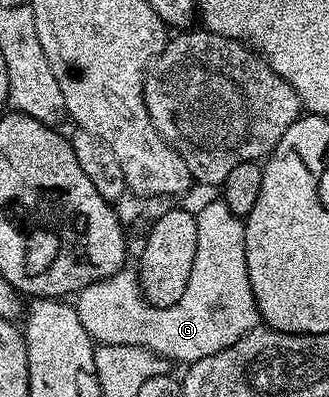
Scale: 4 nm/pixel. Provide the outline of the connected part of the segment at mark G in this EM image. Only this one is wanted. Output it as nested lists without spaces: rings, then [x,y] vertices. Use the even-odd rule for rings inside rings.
[[[221,198],[207,201],[196,210],[195,217],[197,249],[194,265],[183,296],[173,306],[157,308],[149,304],[141,291],[138,269],[133,266],[122,266],[115,274],[99,282],[91,282],[76,293],[79,322],[83,322],[83,330],[87,330],[98,345],[145,348],[170,362],[178,360],[181,366],[188,366],[199,358],[227,350],[227,346],[237,339],[238,330],[250,323],[245,313],[252,297],[244,260],[245,220],[232,213]]]

